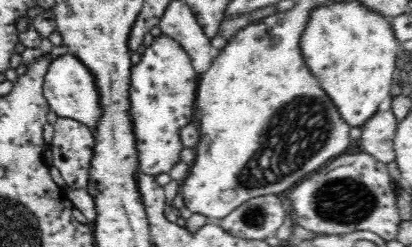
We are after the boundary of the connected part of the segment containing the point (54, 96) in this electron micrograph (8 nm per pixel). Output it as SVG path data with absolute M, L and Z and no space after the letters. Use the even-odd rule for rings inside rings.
M71 53L54 59L44 77L44 95L48 100L48 105L59 117L83 123L90 128L92 133L96 134L100 119L104 115L104 110L100 106L100 91L94 74L80 59Z

